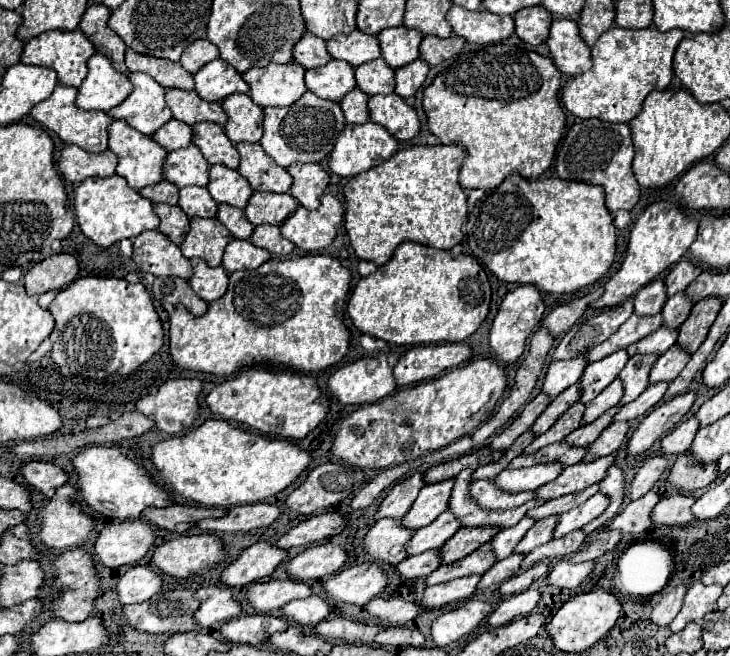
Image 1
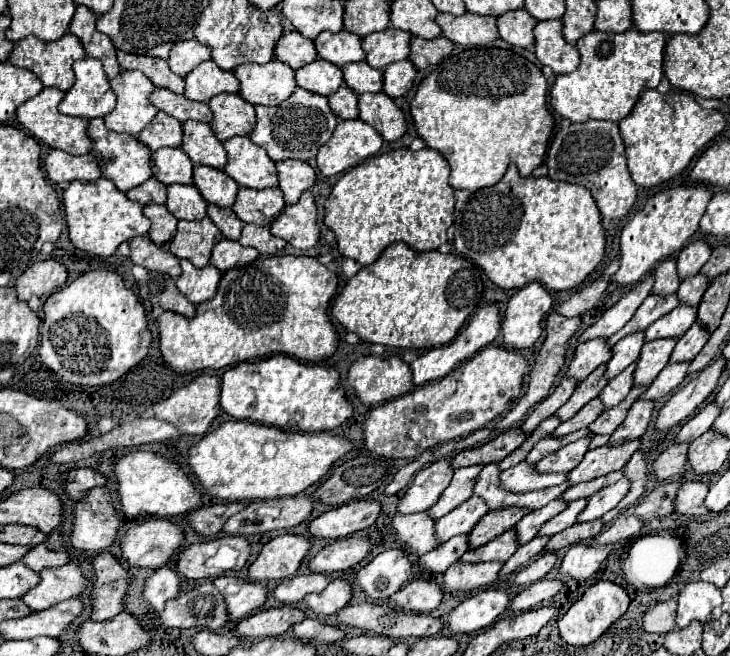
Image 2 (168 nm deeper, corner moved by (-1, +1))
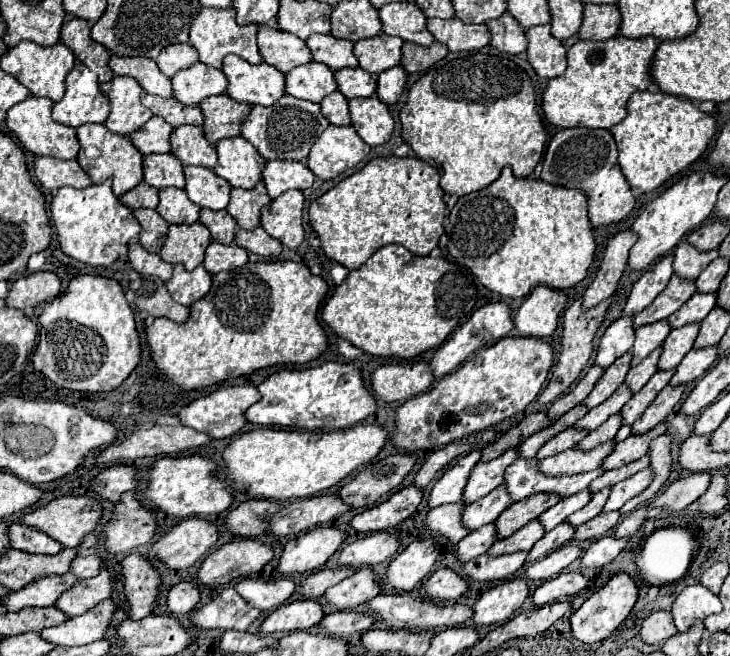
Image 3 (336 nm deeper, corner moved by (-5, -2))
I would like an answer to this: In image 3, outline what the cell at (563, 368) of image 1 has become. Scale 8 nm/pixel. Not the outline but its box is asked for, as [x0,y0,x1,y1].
[596,316,634,368]

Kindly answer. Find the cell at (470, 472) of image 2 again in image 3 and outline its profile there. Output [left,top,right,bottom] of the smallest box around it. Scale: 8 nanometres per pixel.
[462,448,520,504]

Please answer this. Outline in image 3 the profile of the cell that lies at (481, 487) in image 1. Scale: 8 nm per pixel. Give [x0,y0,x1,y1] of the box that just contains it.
[540,440,616,476]

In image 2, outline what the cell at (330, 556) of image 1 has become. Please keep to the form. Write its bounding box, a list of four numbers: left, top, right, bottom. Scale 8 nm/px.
[308,537,370,575]

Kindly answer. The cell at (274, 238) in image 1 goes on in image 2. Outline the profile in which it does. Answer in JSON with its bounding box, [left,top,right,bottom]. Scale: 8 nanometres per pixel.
[240,225,286,255]

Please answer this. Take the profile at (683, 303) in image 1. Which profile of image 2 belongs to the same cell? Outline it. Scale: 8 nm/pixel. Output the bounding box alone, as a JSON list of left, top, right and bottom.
[676,275,706,307]

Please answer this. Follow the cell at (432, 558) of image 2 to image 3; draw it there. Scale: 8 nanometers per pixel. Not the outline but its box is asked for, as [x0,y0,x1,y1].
[456,524,498,562]

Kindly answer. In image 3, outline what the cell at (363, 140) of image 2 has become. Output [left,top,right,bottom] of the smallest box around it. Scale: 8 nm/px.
[308,124,370,180]

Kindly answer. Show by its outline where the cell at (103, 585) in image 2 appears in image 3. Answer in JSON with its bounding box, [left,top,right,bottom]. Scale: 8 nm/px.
[122,552,162,620]

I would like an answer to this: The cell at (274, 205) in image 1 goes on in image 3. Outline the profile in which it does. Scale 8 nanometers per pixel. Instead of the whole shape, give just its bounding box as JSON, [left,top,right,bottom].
[226,182,270,230]

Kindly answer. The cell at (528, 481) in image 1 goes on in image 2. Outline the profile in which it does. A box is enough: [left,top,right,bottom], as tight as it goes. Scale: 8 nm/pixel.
[534,439,588,473]

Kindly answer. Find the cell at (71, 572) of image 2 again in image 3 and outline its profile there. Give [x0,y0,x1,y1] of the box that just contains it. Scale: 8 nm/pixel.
[56,570,114,616]

